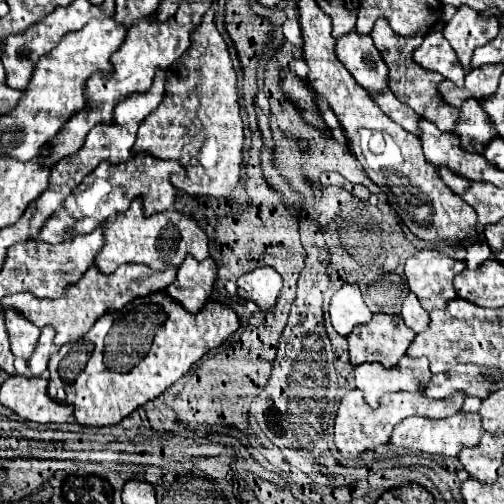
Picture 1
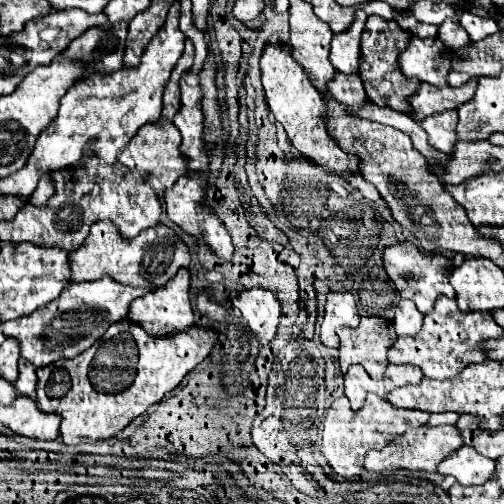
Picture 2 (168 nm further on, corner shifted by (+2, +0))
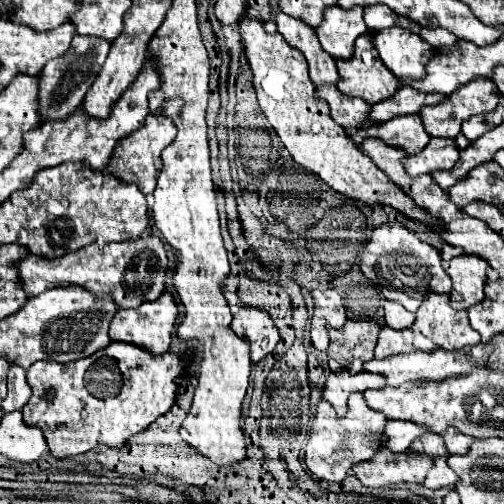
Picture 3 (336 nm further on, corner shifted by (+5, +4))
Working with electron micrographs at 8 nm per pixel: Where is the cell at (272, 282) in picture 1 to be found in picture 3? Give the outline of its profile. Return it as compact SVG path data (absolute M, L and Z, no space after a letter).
M232 308L232 330L242 340L250 344L250 358L252 362L260 362L268 354L274 352L280 336L274 328L274 322L266 312L258 308Z

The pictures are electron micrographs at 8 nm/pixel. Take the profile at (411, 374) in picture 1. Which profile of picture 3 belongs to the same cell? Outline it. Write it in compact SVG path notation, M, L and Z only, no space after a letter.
M346 370L332 372L324 384L322 398L330 402L338 416L346 414L346 400L352 392L364 392L368 389L380 389L386 385L386 379L378 374L360 372L350 374Z

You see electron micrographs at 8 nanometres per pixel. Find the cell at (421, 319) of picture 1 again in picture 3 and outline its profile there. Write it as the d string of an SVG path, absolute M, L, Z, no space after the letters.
M386 300L384 302L384 320L386 320L386 326L390 326L394 330L402 330L402 328L408 328L410 324L414 324L414 314L408 312L400 302Z

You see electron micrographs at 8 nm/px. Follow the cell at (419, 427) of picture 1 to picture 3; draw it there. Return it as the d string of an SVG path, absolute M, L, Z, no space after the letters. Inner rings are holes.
M380 448L380 452L372 460L354 464L352 472L362 482L362 486L384 488L404 482L422 484L430 466L432 460L428 456L416 456L410 452L394 454L386 448ZM386 456L390 456L390 460L386 460Z

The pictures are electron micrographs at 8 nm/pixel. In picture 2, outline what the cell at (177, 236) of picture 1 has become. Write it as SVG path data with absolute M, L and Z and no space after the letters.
M95 222L85 244L69 254L73 268L73 282L91 282L103 276L111 276L113 280L129 286L145 286L153 284L153 288L165 286L169 278L177 274L179 268L187 268L191 264L191 250L187 244L175 234L173 228L165 224L157 224L153 228L145 228L135 238L123 238L113 222Z

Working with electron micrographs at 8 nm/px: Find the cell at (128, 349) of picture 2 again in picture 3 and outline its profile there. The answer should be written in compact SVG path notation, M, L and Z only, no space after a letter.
M110 342L106 350L70 364L40 360L38 364L32 364L26 370L26 380L32 388L32 398L22 410L24 424L42 430L50 454L58 460L86 454L100 444L110 448L122 448L134 434L146 430L172 408L178 390L172 380L182 374L182 368L184 364L176 354L166 352L162 356L150 356L150 352L142 352L142 348L134 348L122 342Z

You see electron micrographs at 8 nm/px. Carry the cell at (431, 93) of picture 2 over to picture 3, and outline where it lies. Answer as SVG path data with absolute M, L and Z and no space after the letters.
M402 86L394 96L388 100L382 100L372 106L368 120L372 124L382 124L394 116L406 116L406 114L416 114L418 108L438 104L438 100L444 100L444 96L434 96L434 94L422 94L414 92L410 86Z

